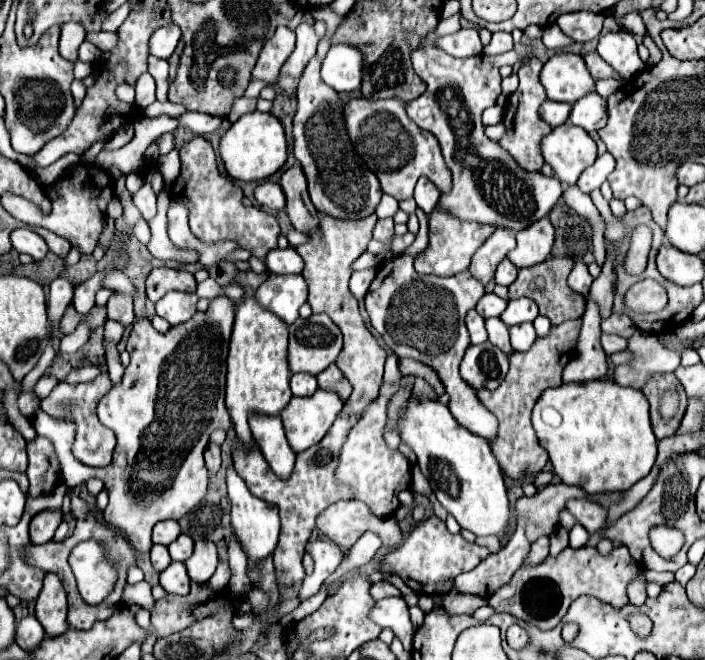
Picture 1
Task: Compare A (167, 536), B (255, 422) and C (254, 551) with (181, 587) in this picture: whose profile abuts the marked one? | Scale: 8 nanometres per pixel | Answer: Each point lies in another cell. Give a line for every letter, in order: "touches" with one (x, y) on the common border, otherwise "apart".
A: apart
B: apart
C: apart

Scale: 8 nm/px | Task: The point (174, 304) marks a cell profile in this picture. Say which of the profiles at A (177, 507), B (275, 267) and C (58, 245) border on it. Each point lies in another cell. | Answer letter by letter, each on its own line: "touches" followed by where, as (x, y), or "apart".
A: touches (184, 321)
B: apart
C: apart

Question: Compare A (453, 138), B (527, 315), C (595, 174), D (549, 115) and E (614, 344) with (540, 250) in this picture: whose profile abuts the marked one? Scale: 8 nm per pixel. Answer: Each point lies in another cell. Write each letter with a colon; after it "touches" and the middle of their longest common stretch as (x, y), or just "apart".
A: touches (532, 223)
B: apart
C: apart
D: apart
E: apart

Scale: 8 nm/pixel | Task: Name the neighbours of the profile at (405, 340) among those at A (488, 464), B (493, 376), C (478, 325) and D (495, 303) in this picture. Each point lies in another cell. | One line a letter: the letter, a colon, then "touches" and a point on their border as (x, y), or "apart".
A: touches (465, 427)
B: touches (460, 374)
C: touches (465, 324)
D: touches (478, 300)

